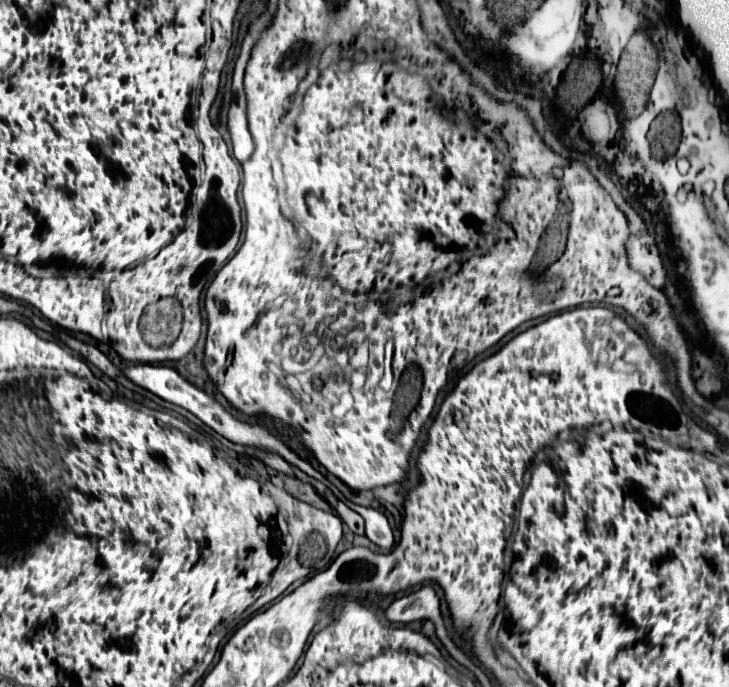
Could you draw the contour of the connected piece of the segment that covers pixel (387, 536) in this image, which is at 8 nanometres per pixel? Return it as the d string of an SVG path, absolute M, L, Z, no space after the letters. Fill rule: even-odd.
M356 507L358 513L364 515L364 521L366 521L366 537L378 545L380 549L384 551L390 551L394 539L392 539L392 529L388 525L388 519L376 511L376 509L370 509L370 507Z

